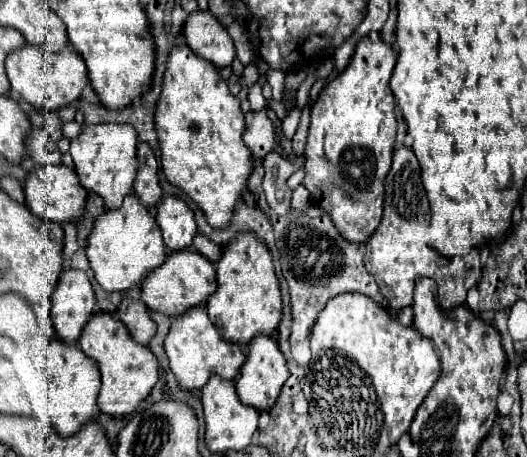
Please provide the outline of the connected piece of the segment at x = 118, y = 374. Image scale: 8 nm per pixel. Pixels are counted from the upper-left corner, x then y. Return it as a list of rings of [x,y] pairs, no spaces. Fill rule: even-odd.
[[[97,311],[87,321],[77,345],[89,357],[99,363],[101,371],[101,389],[97,397],[97,405],[101,413],[107,415],[129,415],[137,409],[137,405],[151,393],[153,385],[159,379],[159,365],[155,355],[147,345],[135,343],[127,333],[123,321],[119,321],[113,313]]]

